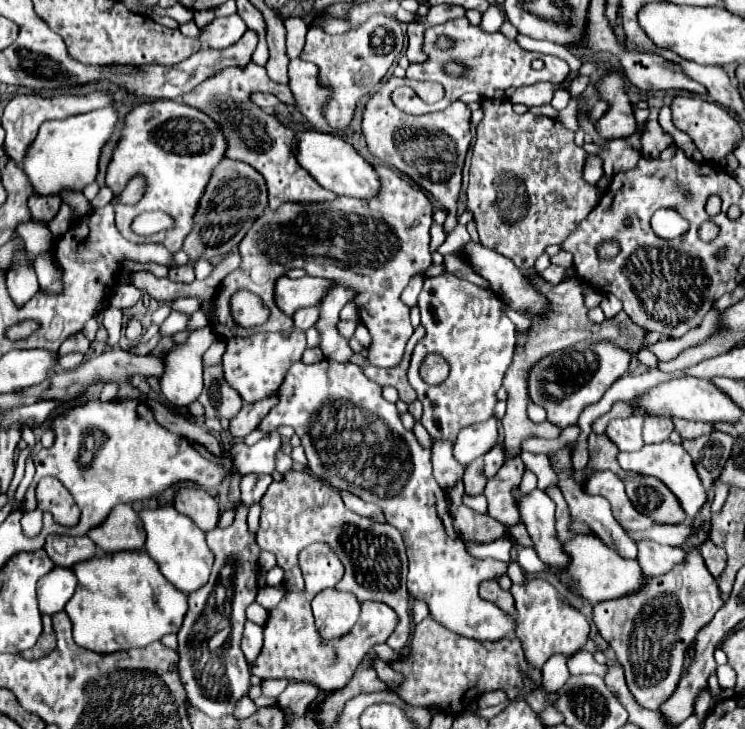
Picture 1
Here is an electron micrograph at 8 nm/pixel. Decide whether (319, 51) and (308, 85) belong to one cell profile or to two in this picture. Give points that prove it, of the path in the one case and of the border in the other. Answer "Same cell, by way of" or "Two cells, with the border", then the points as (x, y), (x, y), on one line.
Two cells, with the border (300, 57), (305, 62), (314, 63), (318, 67), (320, 86), (323, 86), (330, 92), (330, 98), (328, 98), (328, 102), (326, 102), (323, 109)

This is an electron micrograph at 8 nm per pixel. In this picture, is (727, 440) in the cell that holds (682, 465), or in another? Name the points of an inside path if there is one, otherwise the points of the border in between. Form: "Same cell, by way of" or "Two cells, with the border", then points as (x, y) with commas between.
Two cells, with the border (682, 444), (687, 453), (692, 457), (695, 469), (703, 482), (704, 490), (708, 492)

